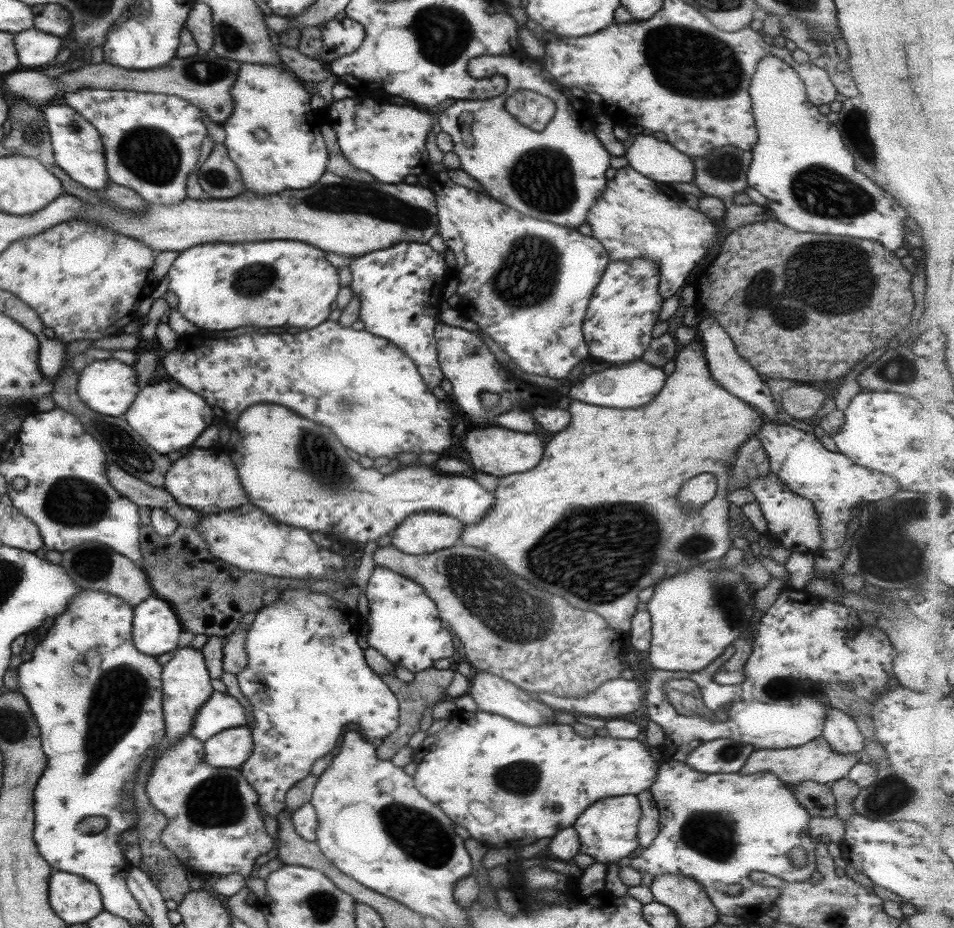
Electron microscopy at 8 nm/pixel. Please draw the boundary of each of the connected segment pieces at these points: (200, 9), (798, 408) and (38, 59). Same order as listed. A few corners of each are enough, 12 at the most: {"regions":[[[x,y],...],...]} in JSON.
{"regions":[[[205,2],[193,5],[185,27],[199,50],[213,48],[213,12]],[[798,384],[780,395],[784,412],[814,416],[826,398],[821,386]],[[40,30],[16,34],[19,61],[36,68],[56,60],[62,38]]]}

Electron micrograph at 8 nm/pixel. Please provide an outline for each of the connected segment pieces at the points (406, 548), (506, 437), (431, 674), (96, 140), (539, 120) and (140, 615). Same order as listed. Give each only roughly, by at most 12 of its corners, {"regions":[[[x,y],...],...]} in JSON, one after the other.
{"regions":[[[424,511],[394,529],[404,554],[430,554],[460,542],[460,519]],[[472,430],[475,472],[502,478],[535,467],[545,454],[533,433]],[[434,667],[410,683],[379,674],[399,700],[399,725],[377,747],[390,761],[420,730],[428,706],[447,699],[454,671]],[[60,99],[40,109],[55,164],[86,189],[110,180],[100,133]],[[520,88],[505,109],[540,132],[555,114],[547,96]],[[150,596],[134,610],[133,641],[159,657],[184,628],[168,602]]]}

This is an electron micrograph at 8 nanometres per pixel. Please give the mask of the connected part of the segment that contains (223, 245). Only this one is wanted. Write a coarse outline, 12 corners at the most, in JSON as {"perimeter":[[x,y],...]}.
{"perimeter":[[208,242],[167,272],[199,330],[312,329],[338,269],[306,242]]}

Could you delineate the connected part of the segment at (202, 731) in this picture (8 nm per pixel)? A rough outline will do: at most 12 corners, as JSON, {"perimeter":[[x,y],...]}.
{"perimeter":[[214,691],[190,734],[206,742],[246,725],[246,712],[228,692]]}

